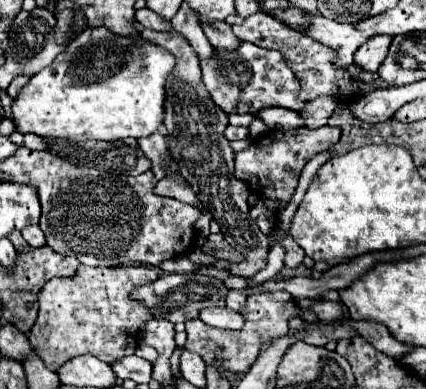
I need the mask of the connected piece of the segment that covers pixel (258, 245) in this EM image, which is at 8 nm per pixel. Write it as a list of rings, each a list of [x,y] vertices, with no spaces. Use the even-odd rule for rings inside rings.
[[[144,28],[142,35],[148,37],[148,41],[162,45],[176,57],[176,69],[166,83],[168,97],[164,105],[166,109],[164,127],[168,135],[170,155],[176,161],[180,175],[190,183],[196,197],[212,213],[212,219],[218,221],[222,233],[226,235],[226,241],[232,241],[236,251],[244,255],[244,261],[234,263],[230,267],[230,273],[250,279],[254,273],[266,267],[270,253],[270,239],[258,229],[256,221],[250,217],[250,207],[248,207],[250,187],[244,181],[236,179],[234,175],[234,151],[224,135],[224,129],[228,125],[226,113],[214,105],[210,93],[206,91],[200,79],[200,61],[192,51],[192,47],[188,45],[188,41],[180,37],[180,33],[176,31],[158,33]]]

